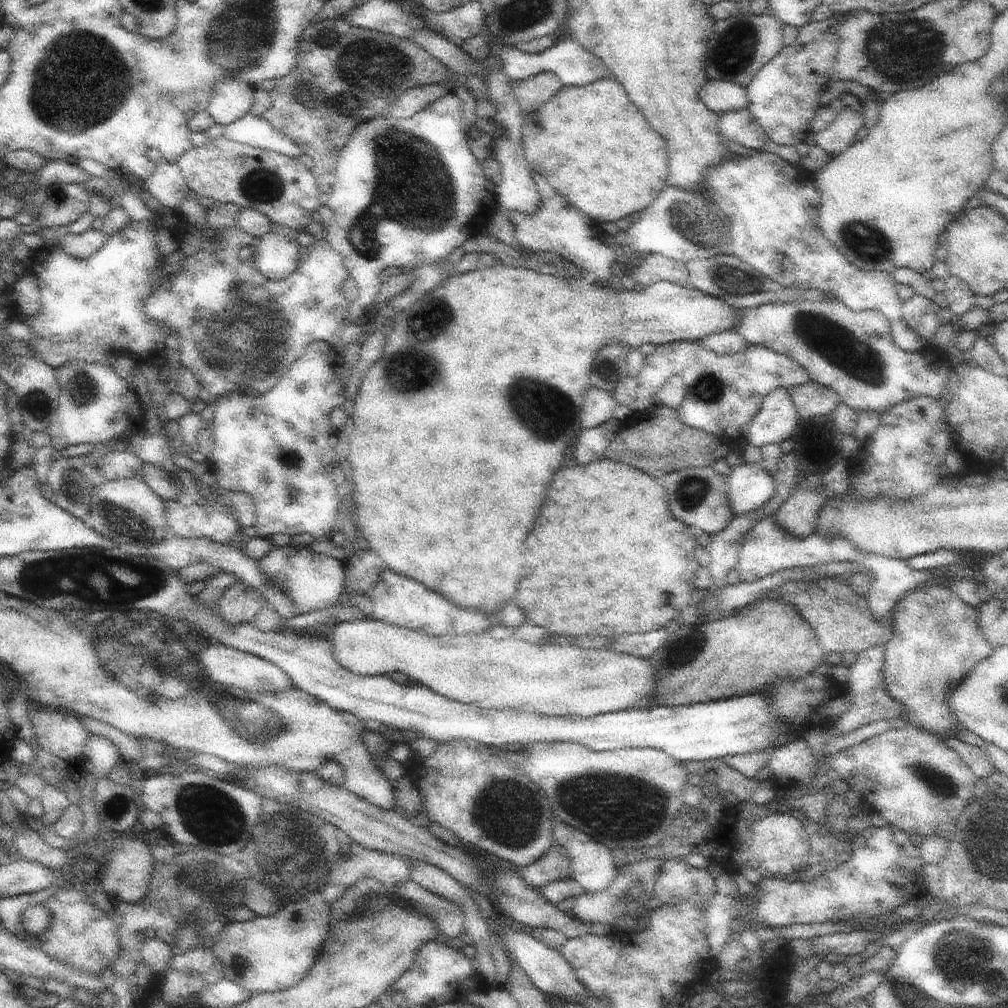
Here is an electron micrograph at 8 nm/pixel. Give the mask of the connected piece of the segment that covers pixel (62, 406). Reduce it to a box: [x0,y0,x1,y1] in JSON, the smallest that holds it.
[46,359,147,454]

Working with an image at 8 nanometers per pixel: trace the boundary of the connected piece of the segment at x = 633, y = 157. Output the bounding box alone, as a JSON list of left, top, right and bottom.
[523,78,668,222]

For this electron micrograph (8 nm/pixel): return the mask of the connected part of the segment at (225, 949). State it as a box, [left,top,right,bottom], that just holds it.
[213,893,331,994]

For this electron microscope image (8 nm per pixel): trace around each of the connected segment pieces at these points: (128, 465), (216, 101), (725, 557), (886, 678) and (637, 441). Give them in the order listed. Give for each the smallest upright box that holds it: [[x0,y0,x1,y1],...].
[[97,450,143,481],[205,77,254,126],[707,507,763,593],[883,585,993,740],[606,405,731,481]]

